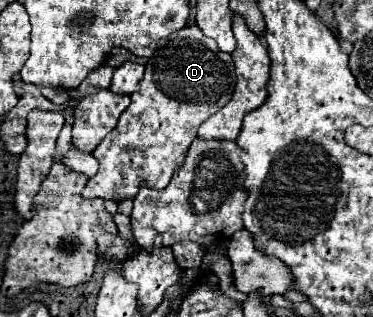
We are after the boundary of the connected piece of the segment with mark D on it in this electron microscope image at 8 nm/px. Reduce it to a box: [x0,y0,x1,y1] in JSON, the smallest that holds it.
[81,26,235,200]

